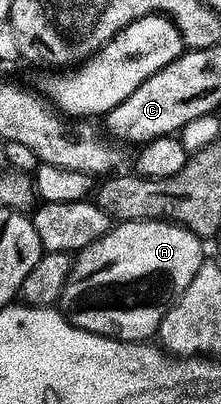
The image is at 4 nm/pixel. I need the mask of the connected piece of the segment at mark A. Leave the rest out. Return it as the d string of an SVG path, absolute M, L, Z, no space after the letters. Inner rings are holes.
M125 222L116 225L104 238L80 250L74 259L61 299L62 313L71 319L74 326L90 334L118 342L146 343L156 337L168 307L182 296L201 270L205 261L203 243L202 237L173 222ZM147 289L151 289L151 295L142 298L143 290Z

